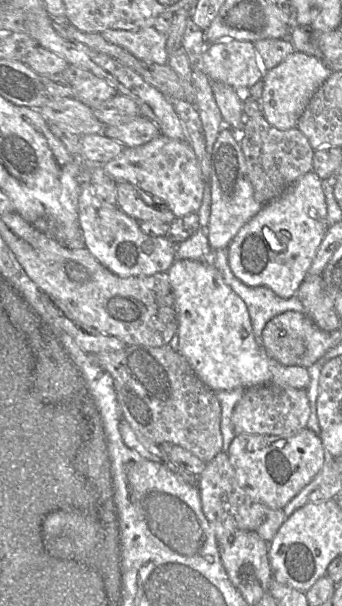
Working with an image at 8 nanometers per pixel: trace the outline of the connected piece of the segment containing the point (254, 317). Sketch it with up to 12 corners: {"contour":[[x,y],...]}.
{"contour":[[227,248],[215,249],[213,265],[245,303],[256,342],[274,316],[304,313],[296,295],[243,284],[232,273]]}

